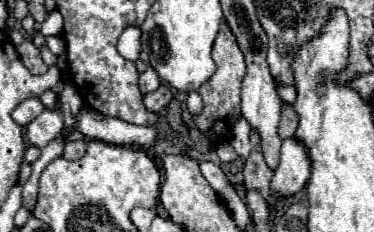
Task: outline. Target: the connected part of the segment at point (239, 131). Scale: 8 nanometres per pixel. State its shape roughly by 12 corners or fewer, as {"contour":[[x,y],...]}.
{"contour":[[241,115],[229,143],[245,162],[252,150],[249,125]]}

